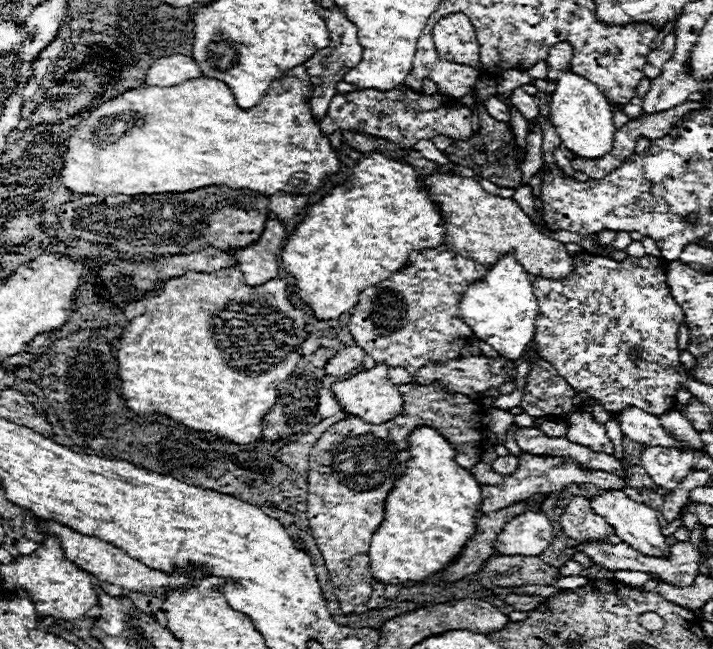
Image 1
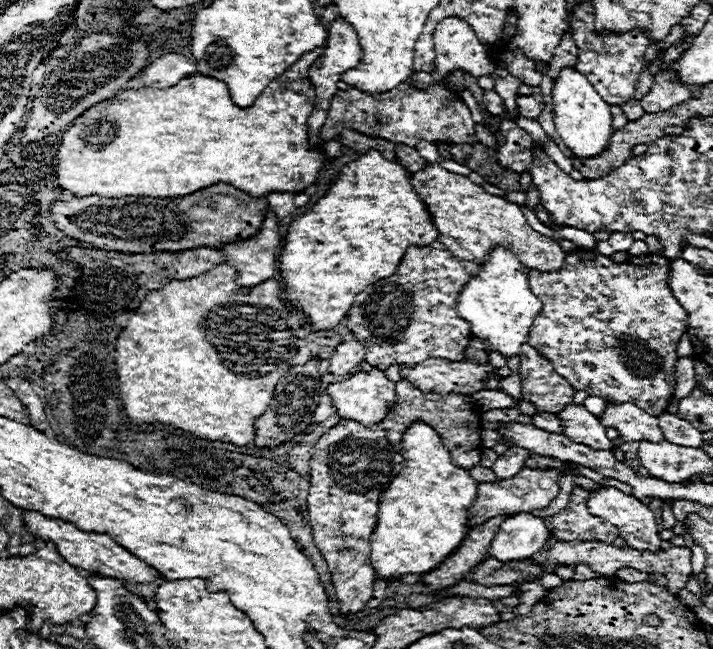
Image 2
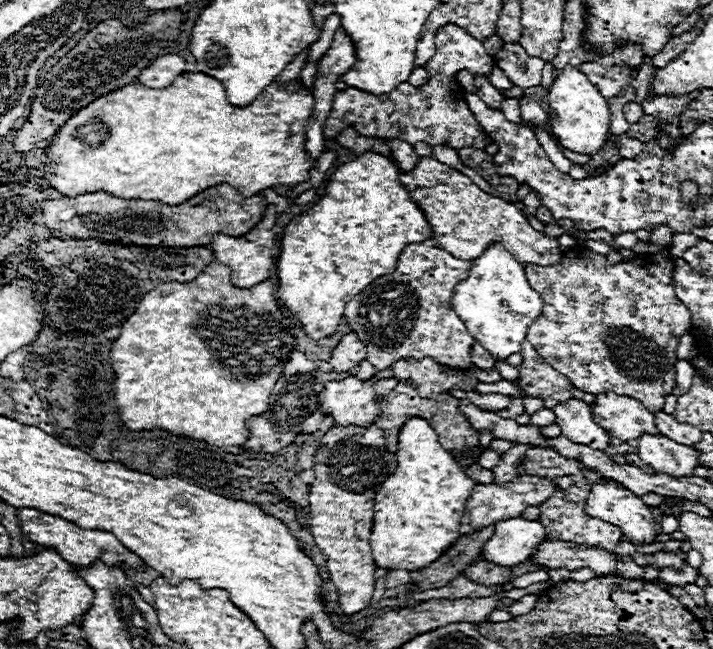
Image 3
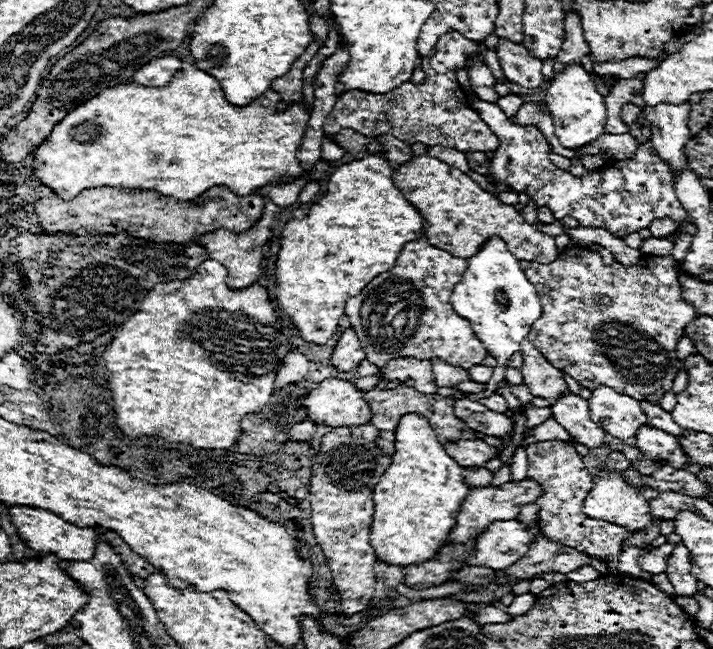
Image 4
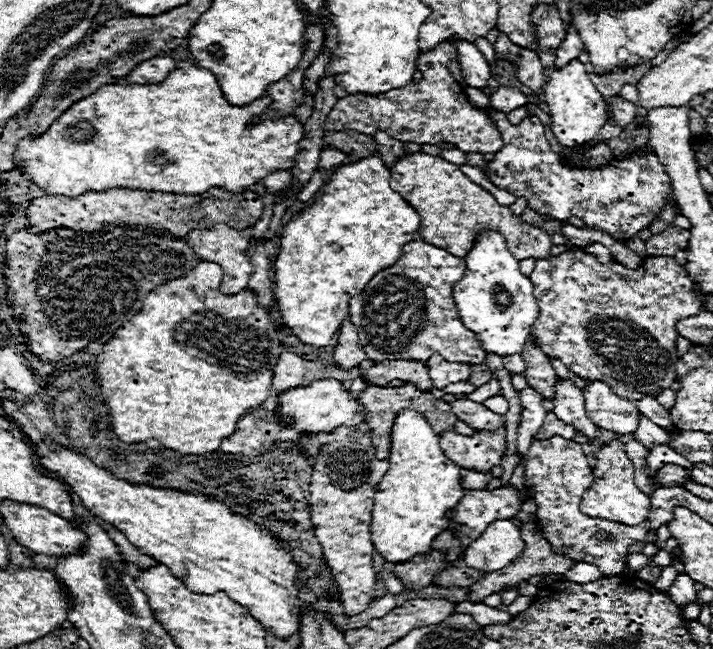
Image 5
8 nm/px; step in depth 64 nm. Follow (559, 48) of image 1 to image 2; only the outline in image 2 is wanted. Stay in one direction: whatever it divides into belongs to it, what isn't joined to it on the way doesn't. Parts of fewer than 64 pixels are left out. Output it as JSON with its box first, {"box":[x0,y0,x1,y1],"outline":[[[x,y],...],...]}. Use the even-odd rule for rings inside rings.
{"box":[548,32,578,78],"outline":[[[566,32],[566,36],[560,40],[560,46],[554,50],[554,58],[548,62],[548,66],[550,66],[548,74],[552,78],[556,78],[562,68],[572,68],[576,64],[576,60],[578,60],[578,50],[574,46],[572,34]]]}

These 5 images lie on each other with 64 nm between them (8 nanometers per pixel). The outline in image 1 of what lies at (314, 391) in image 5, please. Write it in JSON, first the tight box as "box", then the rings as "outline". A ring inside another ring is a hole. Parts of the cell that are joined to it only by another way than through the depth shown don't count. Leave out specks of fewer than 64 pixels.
{"box":[330,364,402,424],"outline":[[[376,364],[370,370],[362,370],[358,374],[354,374],[352,378],[334,384],[330,390],[346,414],[358,416],[358,418],[366,420],[368,424],[382,424],[382,422],[398,416],[398,412],[402,412],[402,396],[398,392],[398,386],[388,380],[386,370],[388,370],[388,366]]]}

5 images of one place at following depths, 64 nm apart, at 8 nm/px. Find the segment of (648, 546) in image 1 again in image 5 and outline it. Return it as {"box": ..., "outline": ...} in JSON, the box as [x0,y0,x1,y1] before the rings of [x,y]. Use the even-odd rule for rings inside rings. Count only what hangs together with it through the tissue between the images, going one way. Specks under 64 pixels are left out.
{"box":[580,438,650,526],"outline":[[[618,438],[602,444],[600,452],[596,454],[594,478],[596,478],[594,484],[582,494],[582,502],[580,502],[580,510],[586,516],[614,520],[614,522],[622,522],[622,524],[630,524],[630,526],[636,526],[636,524],[648,520],[650,496],[636,488],[634,464],[630,462],[630,458],[624,450],[624,444]]]}

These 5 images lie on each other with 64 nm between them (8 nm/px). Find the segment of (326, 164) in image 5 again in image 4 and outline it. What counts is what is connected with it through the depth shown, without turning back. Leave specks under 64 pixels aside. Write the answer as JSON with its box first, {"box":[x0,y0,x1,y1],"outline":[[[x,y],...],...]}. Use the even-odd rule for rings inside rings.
{"box":[321,137,345,162],"outline":[[[326,137],[323,140],[321,151],[321,158],[323,160],[326,160],[326,162],[338,162],[338,160],[340,160],[345,153],[345,151],[340,148],[335,142]]]}

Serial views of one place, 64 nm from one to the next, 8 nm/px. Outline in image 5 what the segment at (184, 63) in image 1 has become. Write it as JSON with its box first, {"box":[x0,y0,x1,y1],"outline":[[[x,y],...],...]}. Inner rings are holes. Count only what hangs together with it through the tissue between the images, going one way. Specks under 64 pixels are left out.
{"box":[126,56,176,84],"outline":[[[154,56],[154,60],[144,60],[142,64],[138,64],[138,68],[134,68],[126,80],[134,82],[134,84],[158,84],[162,82],[168,72],[172,72],[176,68],[176,62],[172,58],[162,58],[162,56]]]}

